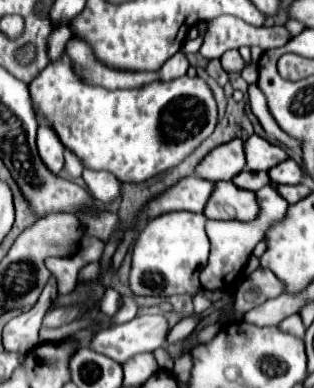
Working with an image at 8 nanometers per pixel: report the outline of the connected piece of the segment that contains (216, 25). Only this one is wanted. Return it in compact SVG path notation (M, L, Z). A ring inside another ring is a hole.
M217 17L207 23L207 33L199 53L217 59L219 43L287 43L291 33L285 27L253 27L237 17Z

